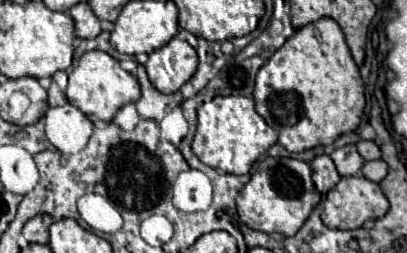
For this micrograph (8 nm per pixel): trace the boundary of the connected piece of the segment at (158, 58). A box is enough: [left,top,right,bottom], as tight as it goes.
[146,37,198,93]

